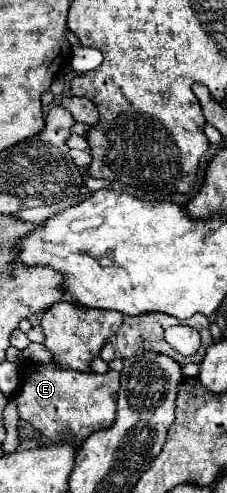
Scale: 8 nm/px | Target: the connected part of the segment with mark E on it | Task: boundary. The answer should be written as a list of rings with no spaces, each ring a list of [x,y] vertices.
[[[54,364],[24,366],[22,388],[16,396],[20,418],[30,422],[52,442],[84,442],[92,432],[110,428],[116,420],[116,392],[120,386],[120,374],[108,370],[108,374],[76,372],[56,368]]]

